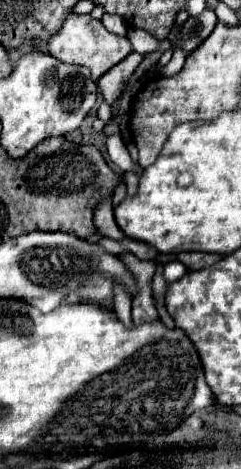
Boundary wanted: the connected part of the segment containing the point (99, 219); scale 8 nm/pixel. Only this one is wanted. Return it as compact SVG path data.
M111 197L109 199L103 199L95 213L93 213L93 221L97 225L97 233L103 235L103 237L109 237L109 239L115 239L115 241L121 241L125 235L123 231L117 227L115 223L115 217L113 217L113 201Z

